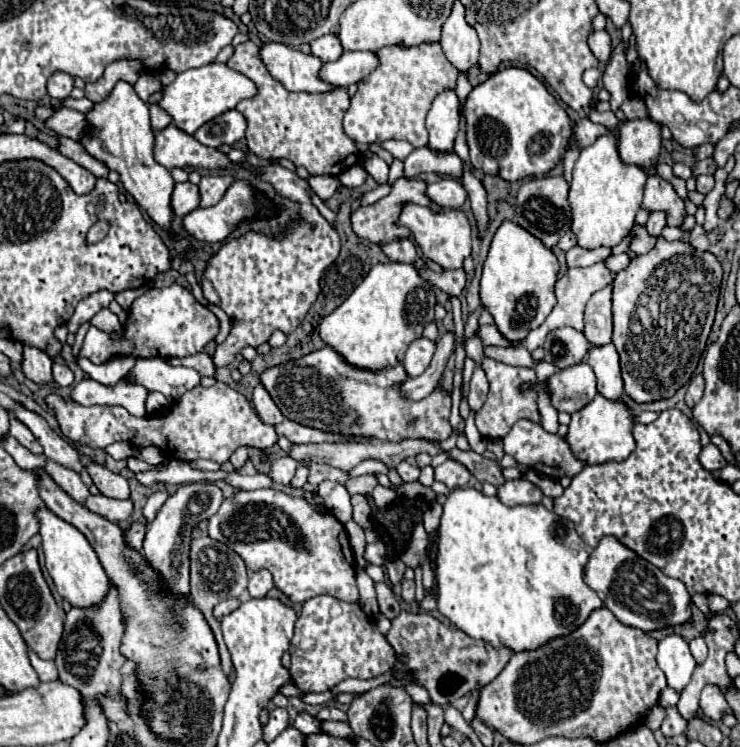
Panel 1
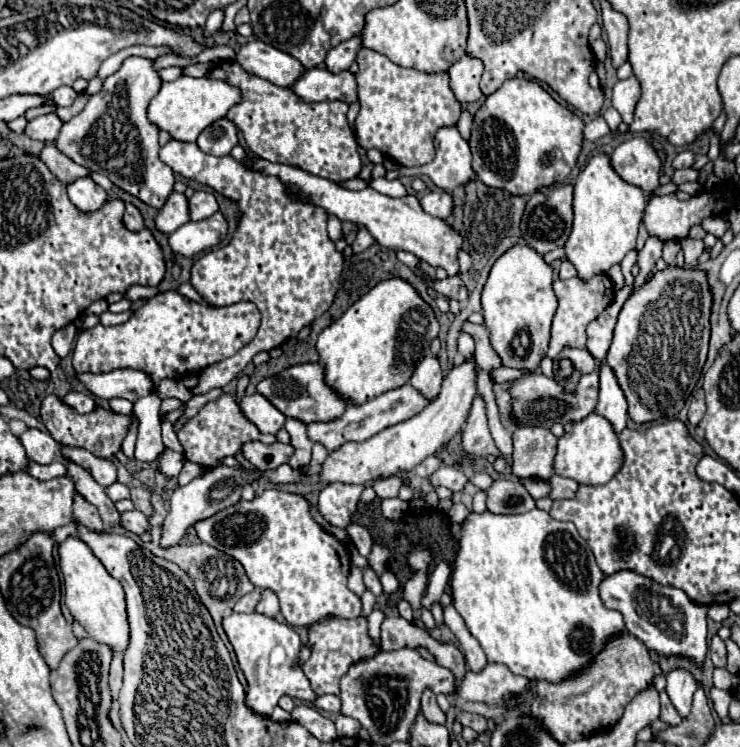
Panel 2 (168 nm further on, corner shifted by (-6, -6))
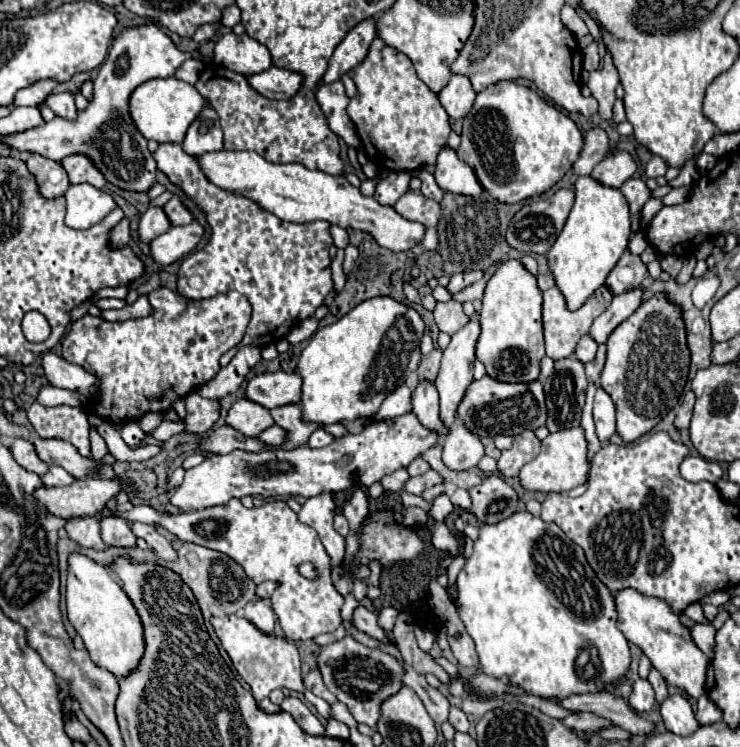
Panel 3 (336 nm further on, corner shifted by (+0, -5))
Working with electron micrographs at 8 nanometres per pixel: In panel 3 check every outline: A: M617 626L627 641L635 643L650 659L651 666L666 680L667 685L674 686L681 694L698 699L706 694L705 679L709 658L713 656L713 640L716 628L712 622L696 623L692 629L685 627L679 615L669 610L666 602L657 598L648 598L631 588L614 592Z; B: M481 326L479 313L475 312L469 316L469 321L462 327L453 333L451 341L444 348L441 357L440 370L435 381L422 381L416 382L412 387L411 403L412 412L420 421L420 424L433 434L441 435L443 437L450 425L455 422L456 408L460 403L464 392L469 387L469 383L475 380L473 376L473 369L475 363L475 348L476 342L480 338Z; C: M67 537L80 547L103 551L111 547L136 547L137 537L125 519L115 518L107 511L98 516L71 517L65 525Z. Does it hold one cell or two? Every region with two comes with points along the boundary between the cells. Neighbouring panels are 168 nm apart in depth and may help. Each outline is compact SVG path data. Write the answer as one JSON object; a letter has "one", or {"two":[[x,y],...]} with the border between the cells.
{"A":{"two":[[689,630],[693,642],[709,657]]},"B":{"two":[[433,381],[433,385],[438,390],[439,417],[447,429]]},"C":{"two":[[99,517],[101,539],[107,545]]}}

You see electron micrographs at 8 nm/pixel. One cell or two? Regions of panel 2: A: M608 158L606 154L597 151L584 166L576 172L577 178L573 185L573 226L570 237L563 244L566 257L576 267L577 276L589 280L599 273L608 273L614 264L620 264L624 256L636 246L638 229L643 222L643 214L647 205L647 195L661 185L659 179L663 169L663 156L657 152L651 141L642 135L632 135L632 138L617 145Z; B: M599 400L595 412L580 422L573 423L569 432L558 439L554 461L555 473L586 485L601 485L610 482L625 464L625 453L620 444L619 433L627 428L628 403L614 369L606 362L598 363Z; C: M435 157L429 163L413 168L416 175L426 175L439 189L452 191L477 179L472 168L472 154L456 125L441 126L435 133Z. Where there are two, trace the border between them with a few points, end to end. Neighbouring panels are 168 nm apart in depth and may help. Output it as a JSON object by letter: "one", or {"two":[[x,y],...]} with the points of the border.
{"A":{"two":[[610,157],[611,167],[623,179],[637,185],[646,195]]},"B":{"two":[[595,411],[603,415],[618,433]]},"C":"one"}

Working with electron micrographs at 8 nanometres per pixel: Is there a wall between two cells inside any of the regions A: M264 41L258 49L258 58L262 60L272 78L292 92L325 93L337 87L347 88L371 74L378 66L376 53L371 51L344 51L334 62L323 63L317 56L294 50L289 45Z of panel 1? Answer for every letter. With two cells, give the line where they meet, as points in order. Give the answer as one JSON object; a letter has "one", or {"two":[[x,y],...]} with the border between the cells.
{"A":{"two":[[323,63],[319,68],[318,75],[324,81],[336,87]]}}

